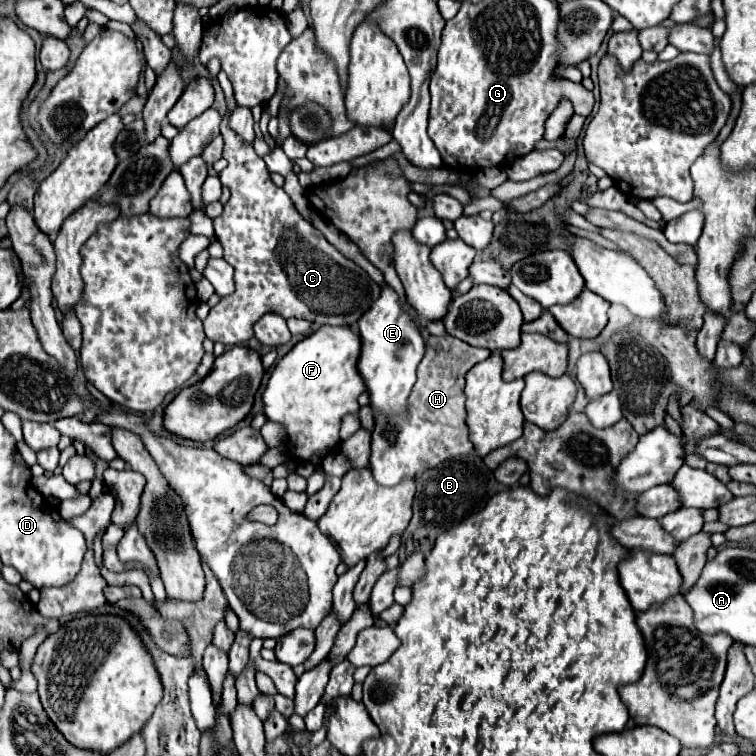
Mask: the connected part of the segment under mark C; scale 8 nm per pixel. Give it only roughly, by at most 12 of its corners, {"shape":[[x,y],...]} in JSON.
{"shape":[[220,123],[232,197],[214,229],[236,289],[206,337],[266,313],[356,325],[378,283]]}

